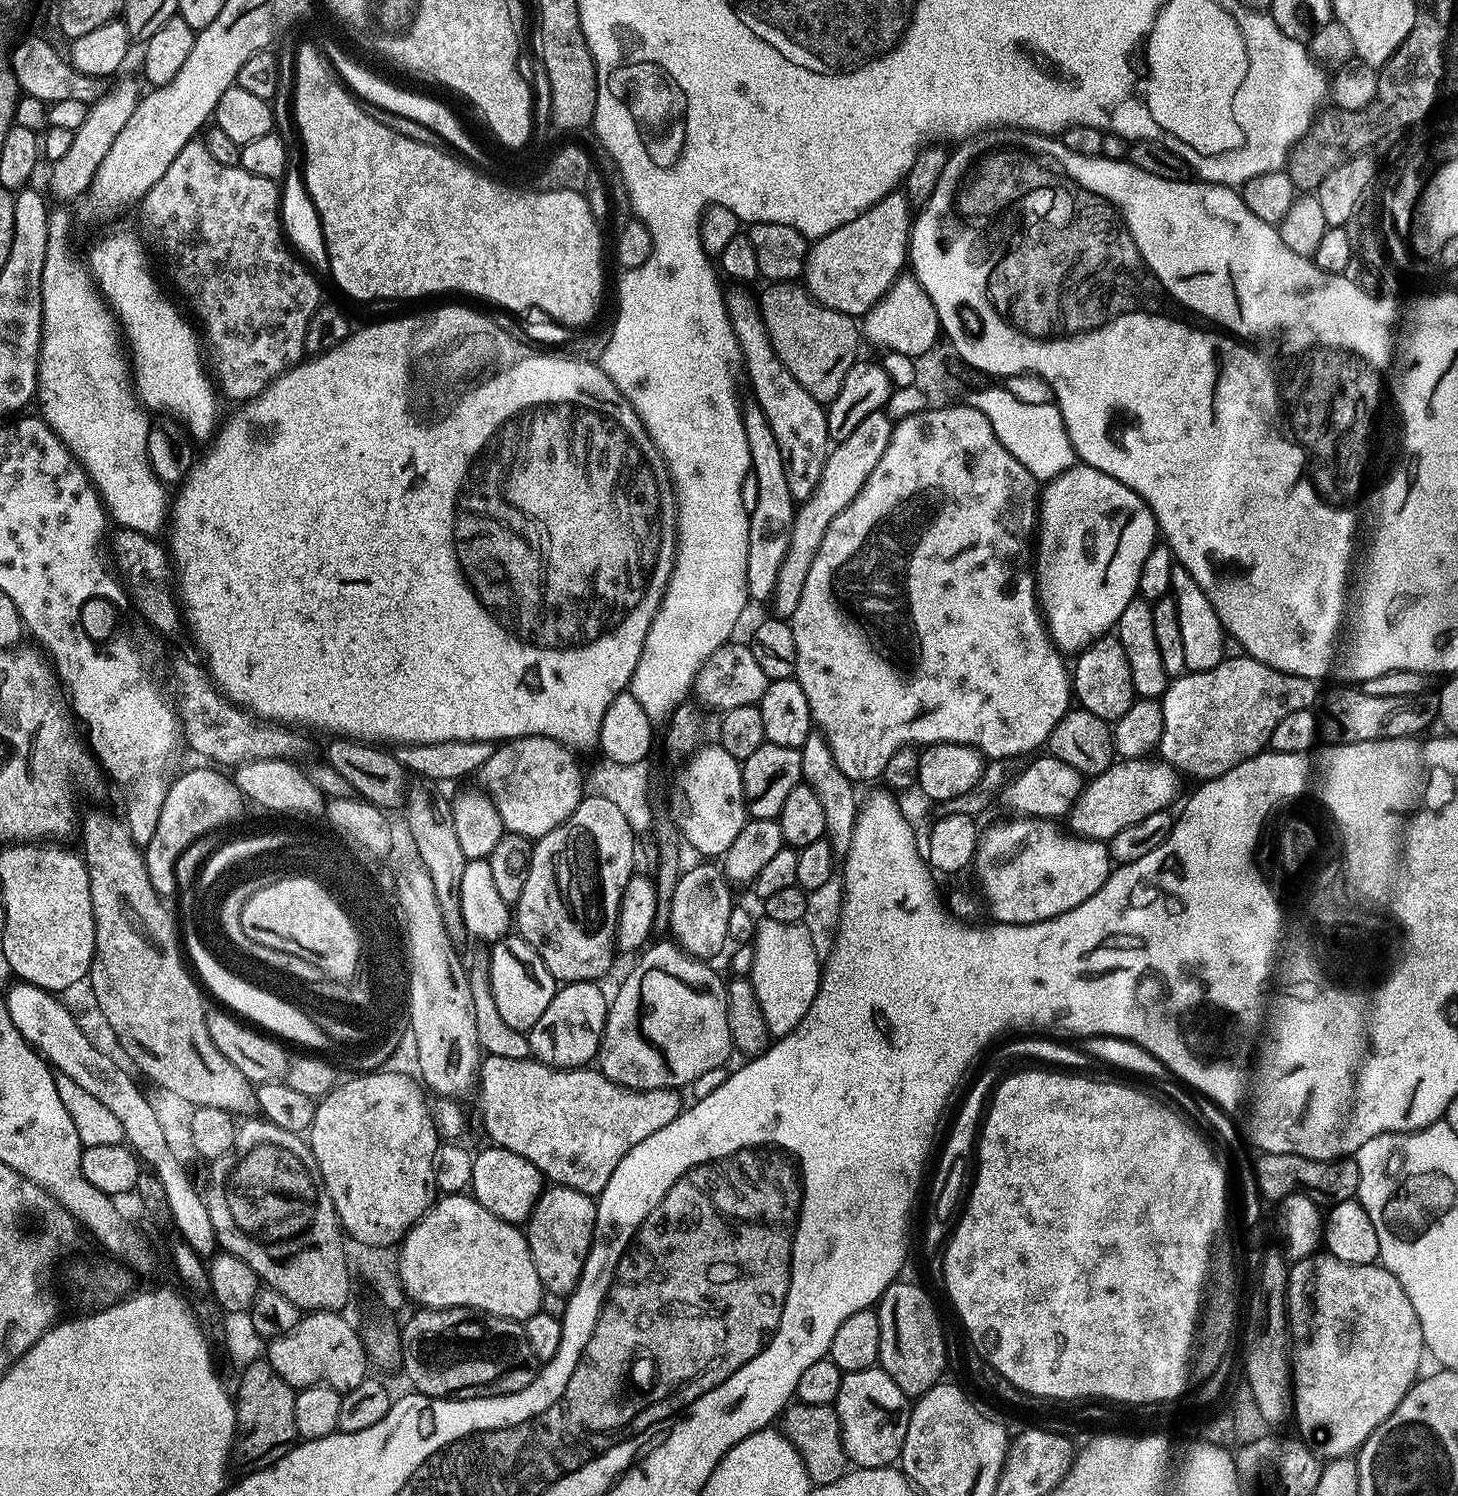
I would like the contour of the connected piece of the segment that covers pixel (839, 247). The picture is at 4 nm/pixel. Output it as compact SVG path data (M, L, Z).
M897 190L882 198L870 209L863 212L854 222L846 222L846 226L838 226L838 230L830 230L830 234L821 236L809 247L808 257L804 263L803 287L827 308L836 309L853 318L864 315L883 297L889 285L901 273L910 252L910 218L908 220L910 201L903 191Z

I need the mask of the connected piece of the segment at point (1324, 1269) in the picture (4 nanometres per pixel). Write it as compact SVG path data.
M1317 1254L1308 1256L1305 1260L1295 1261L1288 1269L1288 1327L1290 1340L1294 1345L1294 1351L1290 1356L1290 1371L1294 1420L1296 1416L1296 1424L1300 1427L1299 1435L1307 1440L1321 1457L1347 1456L1359 1449L1383 1420L1390 1418L1390 1414L1394 1414L1398 1402L1402 1402L1404 1395L1416 1383L1418 1379L1416 1371L1420 1368L1420 1359L1426 1356L1424 1335L1422 1326L1418 1322L1418 1314L1414 1314L1414 1306L1410 1306L1410 1298L1406 1298L1406 1290L1402 1290L1398 1278L1394 1278L1394 1274L1390 1274L1379 1263L1351 1264L1327 1254Z

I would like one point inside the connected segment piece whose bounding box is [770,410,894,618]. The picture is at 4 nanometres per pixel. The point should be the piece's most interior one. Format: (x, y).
(851, 461)

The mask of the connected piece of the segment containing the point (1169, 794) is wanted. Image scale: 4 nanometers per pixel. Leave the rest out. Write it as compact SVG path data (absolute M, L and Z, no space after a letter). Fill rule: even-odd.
M1163 758L1117 759L1102 774L1085 783L1081 796L1066 817L1067 827L1085 840L1112 840L1118 830L1126 830L1126 826L1134 826L1134 822L1142 822L1150 814L1171 809L1180 792L1180 778L1181 773Z

